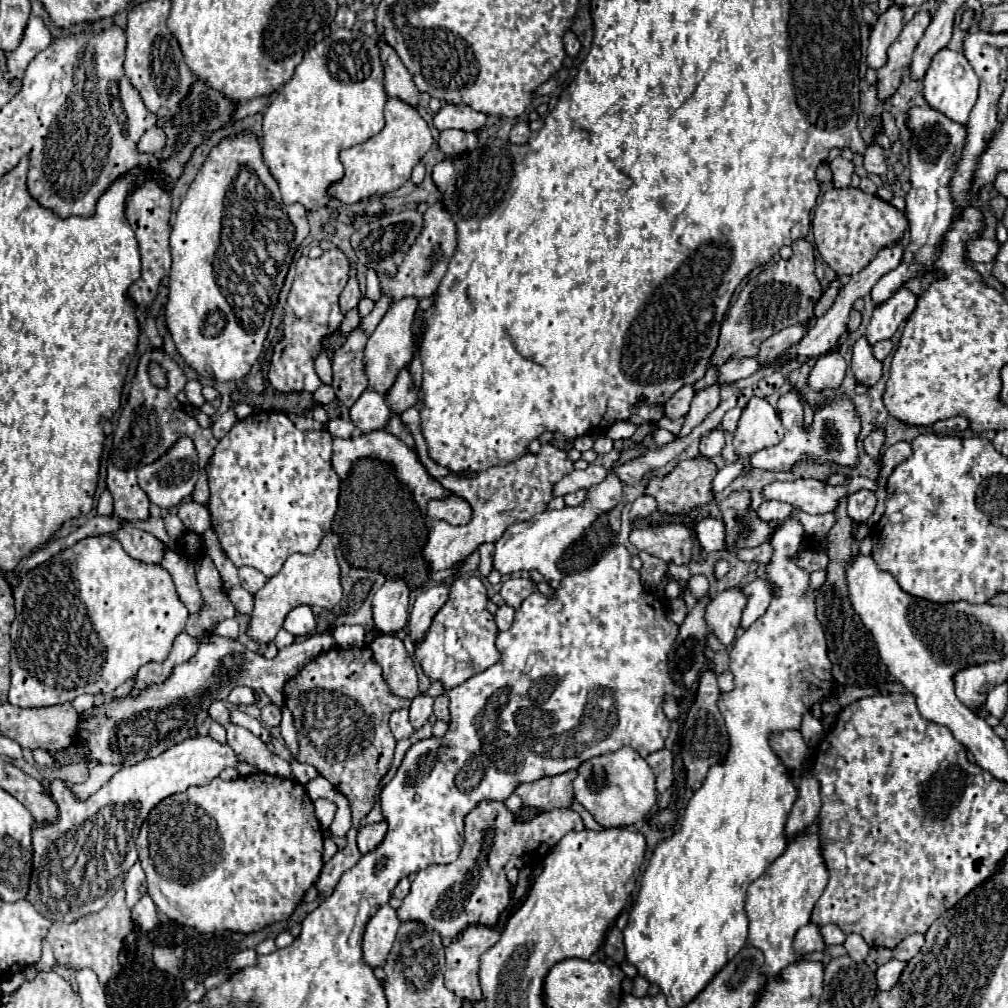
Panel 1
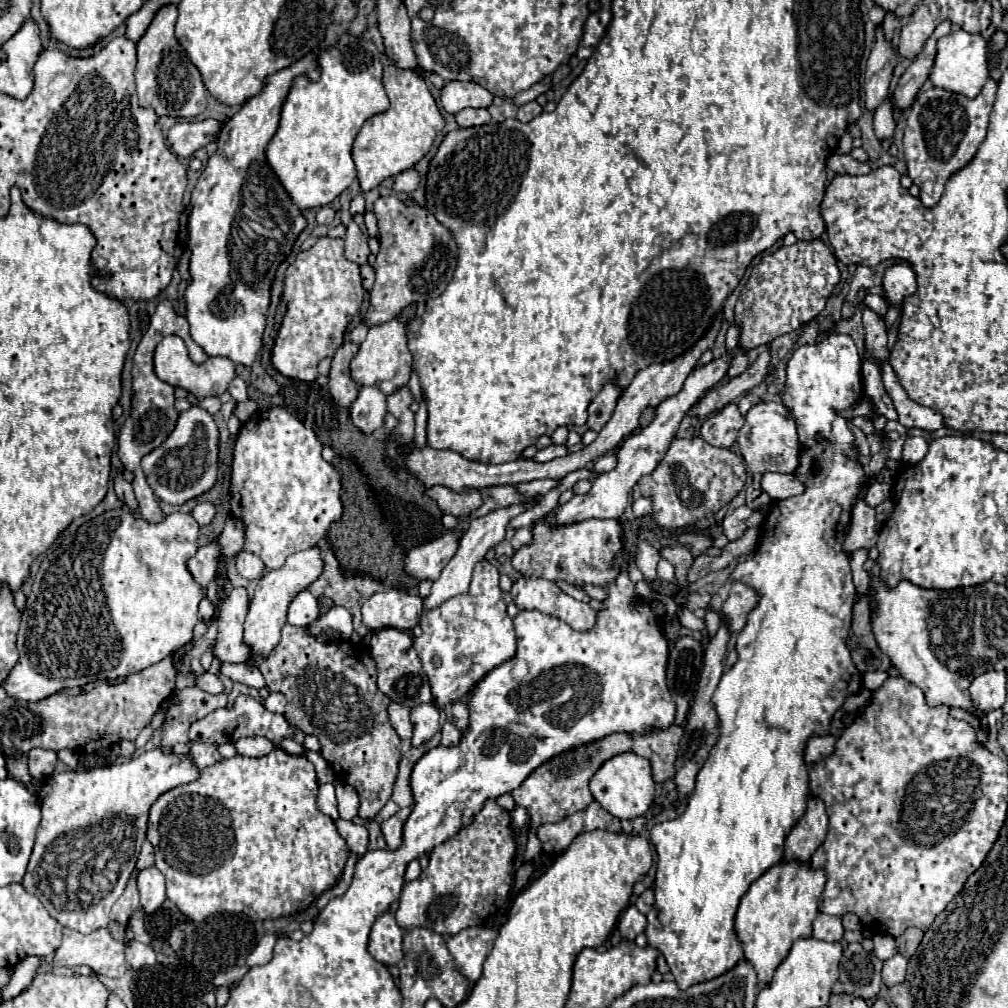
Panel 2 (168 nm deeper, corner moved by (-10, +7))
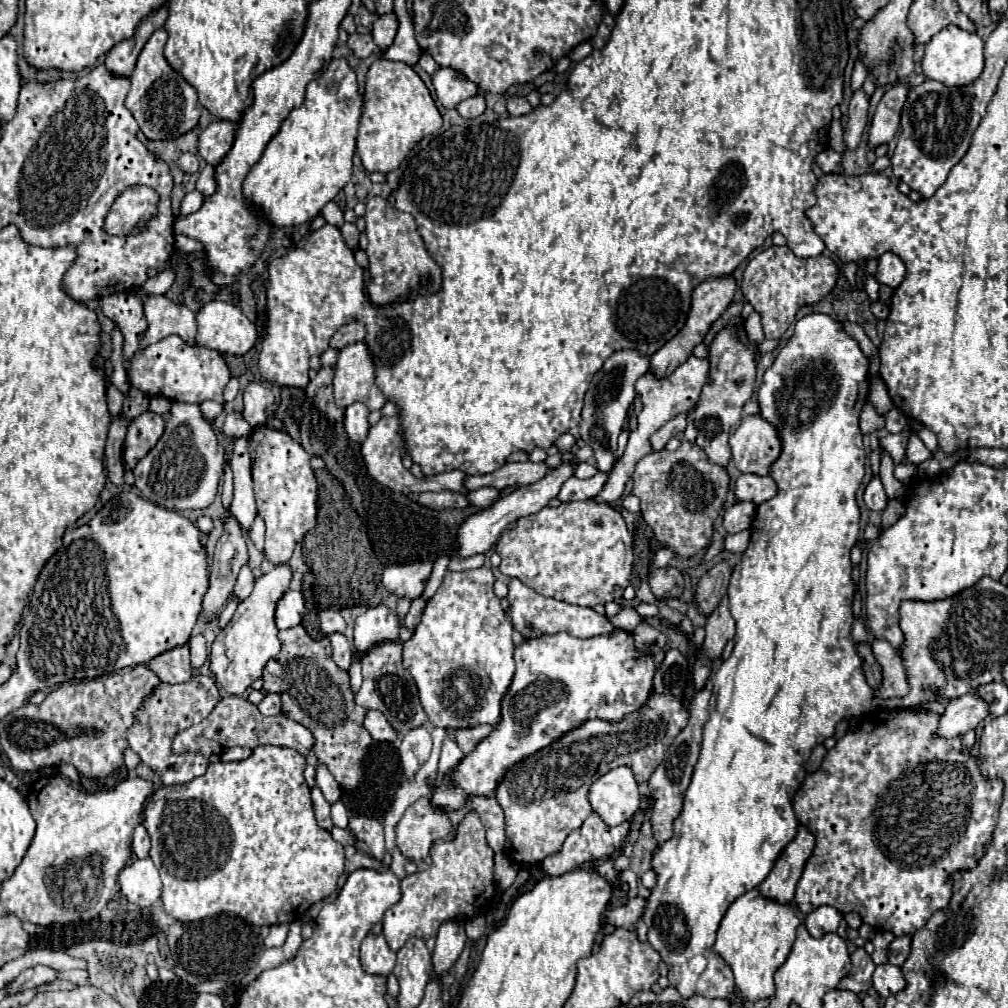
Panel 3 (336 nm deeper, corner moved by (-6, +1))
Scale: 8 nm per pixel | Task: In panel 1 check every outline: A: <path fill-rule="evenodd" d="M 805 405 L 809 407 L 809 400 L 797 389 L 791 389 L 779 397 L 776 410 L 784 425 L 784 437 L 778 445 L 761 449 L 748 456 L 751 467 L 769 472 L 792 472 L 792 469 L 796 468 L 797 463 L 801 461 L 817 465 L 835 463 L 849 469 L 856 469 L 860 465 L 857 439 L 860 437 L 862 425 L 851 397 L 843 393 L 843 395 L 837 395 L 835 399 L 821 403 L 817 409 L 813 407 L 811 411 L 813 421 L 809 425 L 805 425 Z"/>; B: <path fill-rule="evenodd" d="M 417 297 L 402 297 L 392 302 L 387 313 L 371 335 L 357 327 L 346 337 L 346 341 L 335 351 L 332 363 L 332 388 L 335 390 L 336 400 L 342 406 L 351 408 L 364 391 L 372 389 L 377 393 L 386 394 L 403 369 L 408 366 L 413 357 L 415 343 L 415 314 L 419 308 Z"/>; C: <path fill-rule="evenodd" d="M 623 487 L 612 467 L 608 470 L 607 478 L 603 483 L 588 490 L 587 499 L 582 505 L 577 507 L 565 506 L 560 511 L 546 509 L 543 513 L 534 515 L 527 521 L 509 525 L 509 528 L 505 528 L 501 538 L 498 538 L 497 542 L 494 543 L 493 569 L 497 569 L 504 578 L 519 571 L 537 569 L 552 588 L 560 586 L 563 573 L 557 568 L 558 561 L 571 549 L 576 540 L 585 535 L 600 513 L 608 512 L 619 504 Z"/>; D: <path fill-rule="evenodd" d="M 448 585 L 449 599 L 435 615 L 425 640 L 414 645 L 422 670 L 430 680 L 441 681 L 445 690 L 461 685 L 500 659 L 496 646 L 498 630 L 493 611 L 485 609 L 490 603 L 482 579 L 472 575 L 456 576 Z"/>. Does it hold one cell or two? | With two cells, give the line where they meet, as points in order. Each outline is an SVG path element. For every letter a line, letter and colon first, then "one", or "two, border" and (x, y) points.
A: one
B: two, border (370, 335), (364, 346), (364, 373), (368, 381), (368, 387)
C: one
D: one

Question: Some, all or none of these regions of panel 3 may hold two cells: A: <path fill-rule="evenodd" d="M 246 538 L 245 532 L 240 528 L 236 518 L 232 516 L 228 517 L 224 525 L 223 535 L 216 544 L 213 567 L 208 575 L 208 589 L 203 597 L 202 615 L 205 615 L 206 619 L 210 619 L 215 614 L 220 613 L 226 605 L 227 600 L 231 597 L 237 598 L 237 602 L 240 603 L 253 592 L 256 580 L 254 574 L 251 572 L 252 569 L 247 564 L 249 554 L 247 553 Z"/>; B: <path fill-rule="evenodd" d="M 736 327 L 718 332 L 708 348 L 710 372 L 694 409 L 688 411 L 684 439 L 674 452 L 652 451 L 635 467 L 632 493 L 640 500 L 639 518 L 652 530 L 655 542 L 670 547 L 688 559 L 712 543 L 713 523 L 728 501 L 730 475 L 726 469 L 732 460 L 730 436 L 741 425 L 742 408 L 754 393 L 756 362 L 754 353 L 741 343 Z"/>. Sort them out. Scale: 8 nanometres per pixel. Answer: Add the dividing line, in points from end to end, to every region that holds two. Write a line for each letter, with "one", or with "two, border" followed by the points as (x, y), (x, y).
A: two, border (247, 565), (245, 564), (238, 572), (232, 589), (232, 596)
B: two, border (683, 439), (698, 445), (710, 461), (725, 467)

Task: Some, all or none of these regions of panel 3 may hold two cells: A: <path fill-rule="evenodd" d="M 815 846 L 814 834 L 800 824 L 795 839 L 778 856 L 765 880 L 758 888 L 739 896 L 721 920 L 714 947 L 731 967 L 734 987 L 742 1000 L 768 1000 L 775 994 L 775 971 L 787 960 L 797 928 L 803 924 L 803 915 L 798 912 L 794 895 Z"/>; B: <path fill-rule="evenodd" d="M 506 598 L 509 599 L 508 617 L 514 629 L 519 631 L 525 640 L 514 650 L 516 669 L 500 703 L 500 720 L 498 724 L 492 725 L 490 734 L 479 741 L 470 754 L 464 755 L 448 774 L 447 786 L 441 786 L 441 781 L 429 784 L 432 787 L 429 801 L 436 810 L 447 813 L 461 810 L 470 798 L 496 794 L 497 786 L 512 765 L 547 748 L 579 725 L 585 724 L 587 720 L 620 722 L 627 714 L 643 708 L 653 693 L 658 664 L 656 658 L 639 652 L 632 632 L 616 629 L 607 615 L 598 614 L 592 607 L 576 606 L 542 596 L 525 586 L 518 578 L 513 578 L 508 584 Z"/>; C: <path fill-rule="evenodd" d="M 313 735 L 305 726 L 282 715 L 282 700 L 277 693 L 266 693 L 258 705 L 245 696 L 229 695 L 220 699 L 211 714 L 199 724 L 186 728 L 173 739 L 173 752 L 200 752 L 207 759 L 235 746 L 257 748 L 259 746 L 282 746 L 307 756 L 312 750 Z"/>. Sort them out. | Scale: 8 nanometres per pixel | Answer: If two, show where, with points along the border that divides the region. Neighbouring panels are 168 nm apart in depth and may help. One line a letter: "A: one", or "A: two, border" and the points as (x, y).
A: two, border (758, 888), (767, 897), (794, 905)
B: two, border (616, 629), (609, 634), (585, 638), (558, 631), (525, 639)
C: two, border (258, 705), (258, 709), (265, 716), (281, 714)

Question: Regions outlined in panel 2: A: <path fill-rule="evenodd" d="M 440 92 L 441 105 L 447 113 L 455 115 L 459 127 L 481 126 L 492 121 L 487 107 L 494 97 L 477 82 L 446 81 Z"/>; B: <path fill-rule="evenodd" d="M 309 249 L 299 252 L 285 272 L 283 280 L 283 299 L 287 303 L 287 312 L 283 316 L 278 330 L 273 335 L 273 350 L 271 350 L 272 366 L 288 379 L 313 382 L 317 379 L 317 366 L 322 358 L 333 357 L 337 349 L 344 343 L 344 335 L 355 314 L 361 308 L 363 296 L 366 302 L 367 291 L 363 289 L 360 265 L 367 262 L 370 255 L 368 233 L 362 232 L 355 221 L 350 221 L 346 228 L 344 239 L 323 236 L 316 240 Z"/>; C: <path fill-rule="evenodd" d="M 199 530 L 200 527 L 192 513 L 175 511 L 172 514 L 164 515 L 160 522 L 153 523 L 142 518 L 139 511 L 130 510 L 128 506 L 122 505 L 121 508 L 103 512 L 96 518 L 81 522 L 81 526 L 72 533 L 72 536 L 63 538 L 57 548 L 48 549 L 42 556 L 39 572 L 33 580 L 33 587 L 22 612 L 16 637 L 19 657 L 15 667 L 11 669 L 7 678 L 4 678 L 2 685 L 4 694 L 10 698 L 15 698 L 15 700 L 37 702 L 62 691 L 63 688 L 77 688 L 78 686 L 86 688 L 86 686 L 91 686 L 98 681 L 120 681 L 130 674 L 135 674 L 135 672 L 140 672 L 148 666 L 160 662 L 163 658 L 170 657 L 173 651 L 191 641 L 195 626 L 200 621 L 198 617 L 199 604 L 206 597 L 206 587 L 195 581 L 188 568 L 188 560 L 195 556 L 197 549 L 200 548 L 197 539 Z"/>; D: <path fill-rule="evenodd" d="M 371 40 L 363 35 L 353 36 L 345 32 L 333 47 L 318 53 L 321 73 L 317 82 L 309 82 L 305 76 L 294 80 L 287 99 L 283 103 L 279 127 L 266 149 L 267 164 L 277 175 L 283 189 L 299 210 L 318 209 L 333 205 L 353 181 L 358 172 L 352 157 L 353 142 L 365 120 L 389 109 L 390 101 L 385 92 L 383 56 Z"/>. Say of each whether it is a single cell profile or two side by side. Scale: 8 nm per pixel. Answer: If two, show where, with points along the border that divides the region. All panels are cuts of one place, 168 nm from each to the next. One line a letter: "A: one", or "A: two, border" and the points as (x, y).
A: two, border (486, 107), (463, 107), (454, 114)
B: two, border (344, 239), (344, 254), (351, 261), (355, 261), (359, 265)
C: one
D: one

